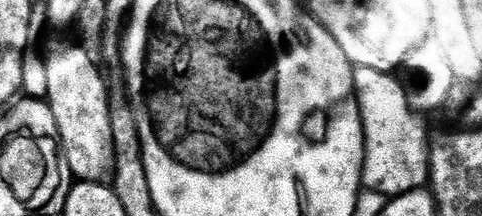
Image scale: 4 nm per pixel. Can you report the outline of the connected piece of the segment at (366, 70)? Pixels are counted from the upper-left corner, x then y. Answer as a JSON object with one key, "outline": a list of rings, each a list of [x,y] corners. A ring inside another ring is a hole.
{"outline":[[[369,67],[354,68],[354,92],[358,103],[359,118],[362,120],[362,133],[365,139],[365,159],[362,169],[362,186],[369,191],[375,191],[388,198],[411,193],[422,188],[430,178],[431,143],[427,141],[427,129],[423,120],[411,107],[406,86],[394,78],[395,75],[375,71]]]}

